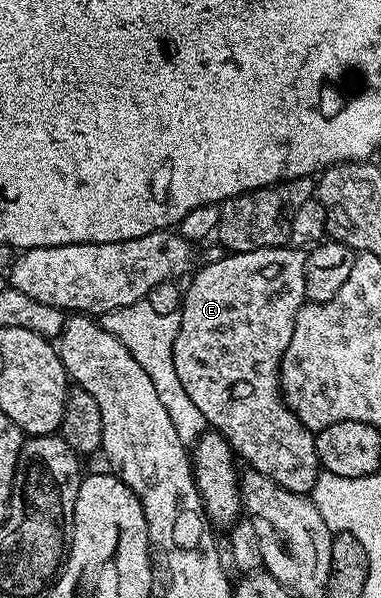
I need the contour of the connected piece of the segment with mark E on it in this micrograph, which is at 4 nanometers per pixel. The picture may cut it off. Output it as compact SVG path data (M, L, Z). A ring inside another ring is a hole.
M285 244L282 246L271 246L270 248L258 248L254 252L242 252L241 254L228 252L225 258L217 263L201 265L198 269L200 271L196 275L194 275L195 273L191 275L191 278L193 277L192 283L189 284L188 290L186 286L182 294L179 308L181 323L178 325L177 338L173 344L173 358L175 371L178 372L178 378L182 382L182 386L186 388L186 393L191 400L194 400L195 407L198 408L205 418L207 425L215 433L228 439L233 451L241 459L244 457L252 465L249 467L255 473L274 480L274 484L278 484L290 492L308 496L311 495L314 484L322 472L322 467L318 460L318 452L316 451L316 435L313 431L306 429L302 424L302 420L298 420L298 416L288 407L288 403L284 401L284 396L280 392L280 358L290 344L290 336L294 336L294 324L296 323L298 312L306 304L304 292L305 261L306 254L303 249L293 248L291 245Z

